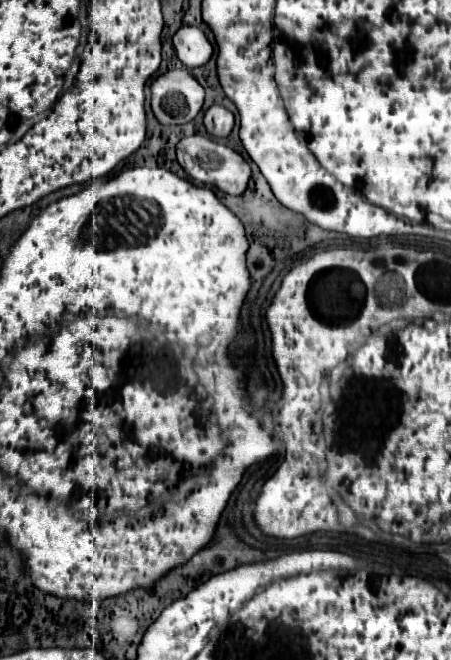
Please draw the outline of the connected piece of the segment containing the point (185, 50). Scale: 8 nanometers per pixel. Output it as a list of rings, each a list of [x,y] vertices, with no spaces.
[[[180,27],[172,37],[172,43],[176,57],[188,69],[202,67],[212,57],[212,45],[208,43],[204,31],[198,27]]]

